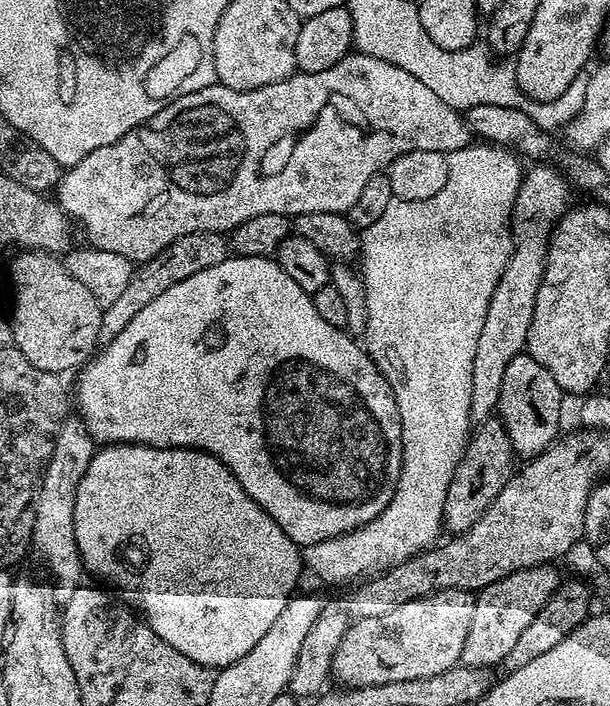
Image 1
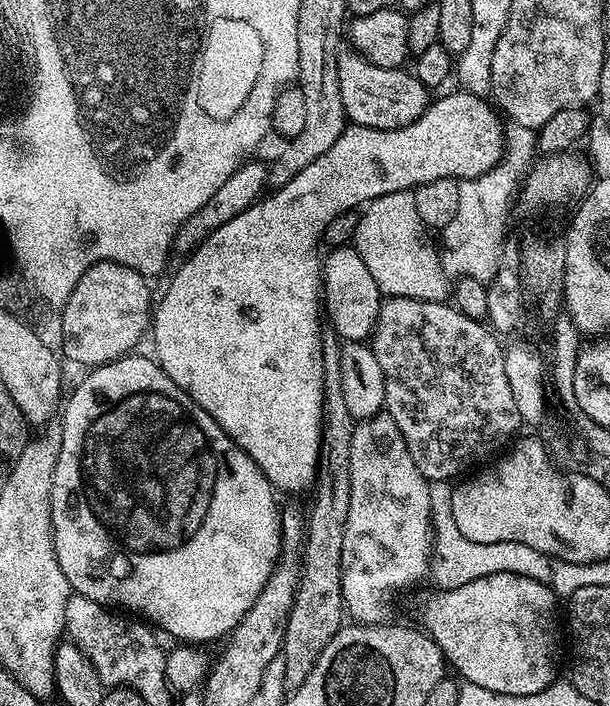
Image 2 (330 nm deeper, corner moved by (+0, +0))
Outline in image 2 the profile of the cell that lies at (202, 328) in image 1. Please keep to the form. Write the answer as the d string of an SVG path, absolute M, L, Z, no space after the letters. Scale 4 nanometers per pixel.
M463 90L455 91L449 96L442 97L441 100L433 99L424 114L405 128L374 130L349 123L344 133L338 138L338 142L334 142L334 146L330 146L326 154L314 158L314 162L310 162L306 170L298 170L298 174L294 174L290 182L269 191L249 208L242 210L238 218L230 218L226 226L218 226L193 252L187 253L185 260L188 261L173 274L172 281L169 282L168 289L164 292L164 297L161 300L159 297L155 305L154 315L150 320L150 340L152 336L152 344L156 347L156 352L154 351L156 363L168 375L170 382L174 382L185 394L194 398L194 402L198 402L198 406L202 406L202 410L206 410L206 414L210 414L210 418L214 418L218 426L226 430L226 434L234 443L243 452L250 454L250 458L254 458L262 474L266 474L273 488L281 493L304 491L307 493L316 483L316 474L320 466L320 439L324 436L324 379L322 378L324 355L320 341L322 335L322 327L320 328L320 320L322 324L322 251L320 252L320 248L322 249L322 237L326 226L330 226L330 222L334 222L334 218L338 218L344 212L359 209L369 204L374 198L382 198L382 194L414 190L419 184L434 182L438 178L452 178L458 181L473 180L489 172L504 158L505 125L500 124L501 117L494 111L493 105L483 95Z

